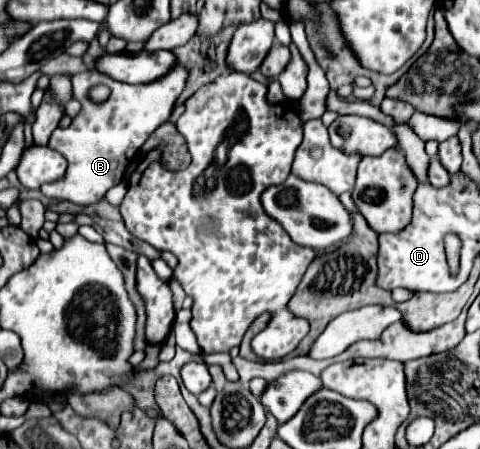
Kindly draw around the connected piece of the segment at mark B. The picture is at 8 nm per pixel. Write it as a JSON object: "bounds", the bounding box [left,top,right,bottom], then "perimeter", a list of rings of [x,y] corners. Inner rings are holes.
{"bounds":[41,65,187,205],"perimeter":[[[181,65],[159,81],[147,85],[127,85],[97,71],[73,75],[73,95],[81,103],[81,111],[67,129],[55,129],[49,139],[49,147],[61,153],[69,161],[69,167],[61,181],[43,185],[41,193],[49,199],[77,205],[99,203],[105,193],[123,179],[125,167],[133,161],[147,137],[169,119],[173,103],[183,91],[185,81],[187,71]],[[95,85],[107,85],[111,89],[111,95],[103,103],[95,103],[89,97],[91,87]]]}

